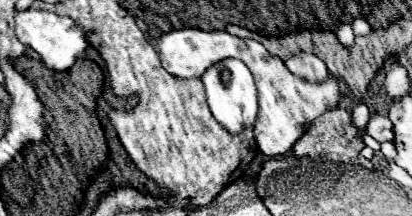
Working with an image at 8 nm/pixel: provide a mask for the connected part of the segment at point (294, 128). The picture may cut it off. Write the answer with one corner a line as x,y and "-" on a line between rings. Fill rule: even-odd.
182,28
172,30
158,40
160,60
166,72
178,78
200,78
204,70
224,58
240,58
252,72
256,86
258,86
258,118
254,122
254,138
258,150
266,156
282,156
286,154
294,142
306,132
312,120
322,116
326,110
336,108
340,90
336,78
328,78
320,84
310,84
308,80
294,76
286,64
278,58
268,54
268,50
256,42
228,34
226,30
212,30
204,32
198,28

